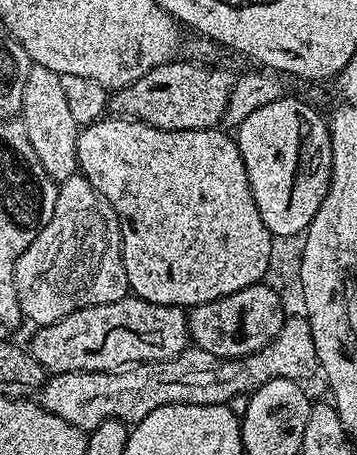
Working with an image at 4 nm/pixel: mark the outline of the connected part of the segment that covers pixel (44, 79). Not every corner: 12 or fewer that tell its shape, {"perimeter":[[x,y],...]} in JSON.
{"perimeter":[[32,66],[19,118],[57,183],[77,174],[80,131],[58,73]]}

